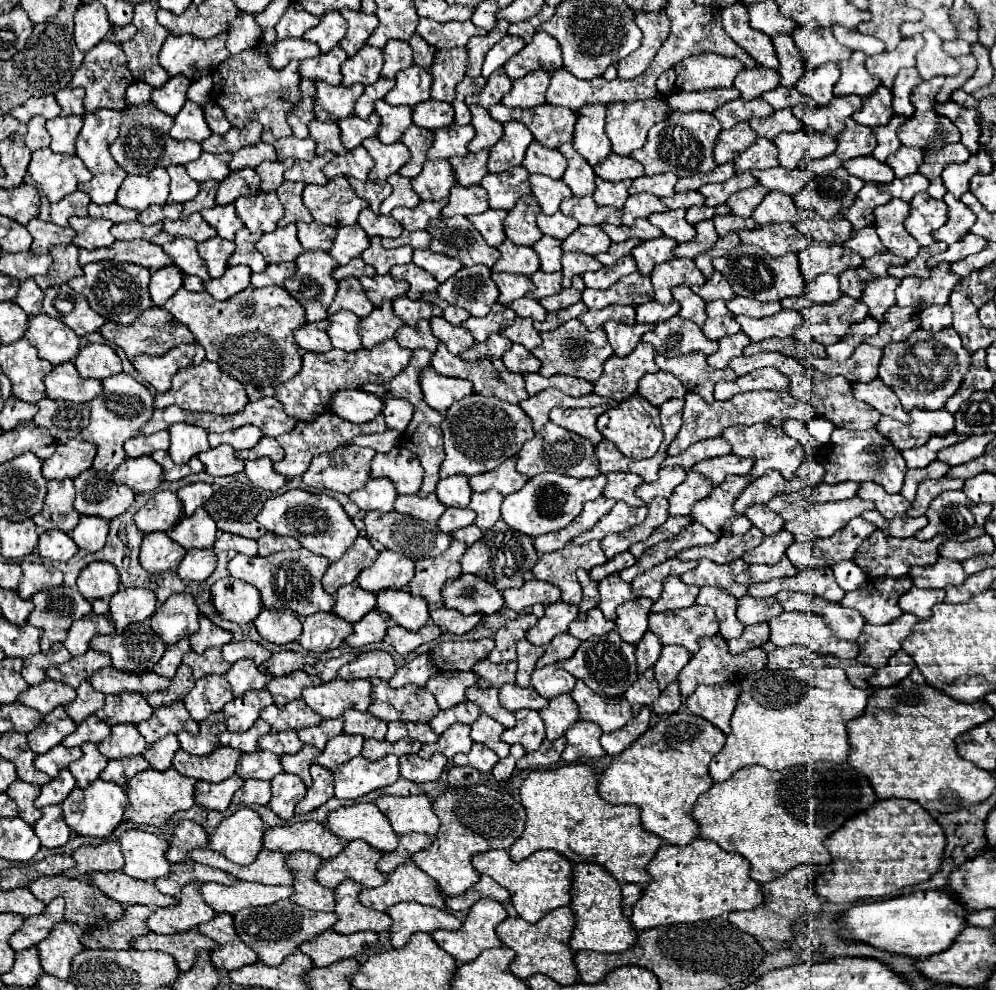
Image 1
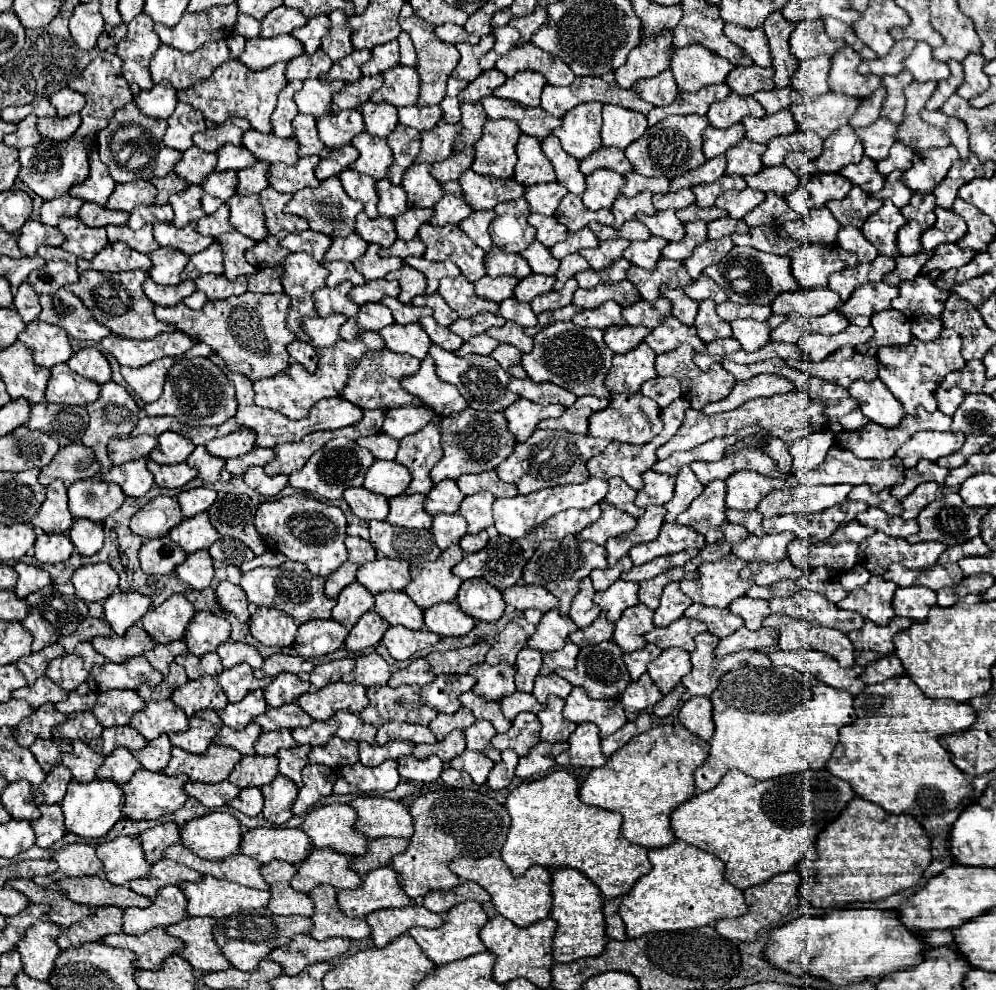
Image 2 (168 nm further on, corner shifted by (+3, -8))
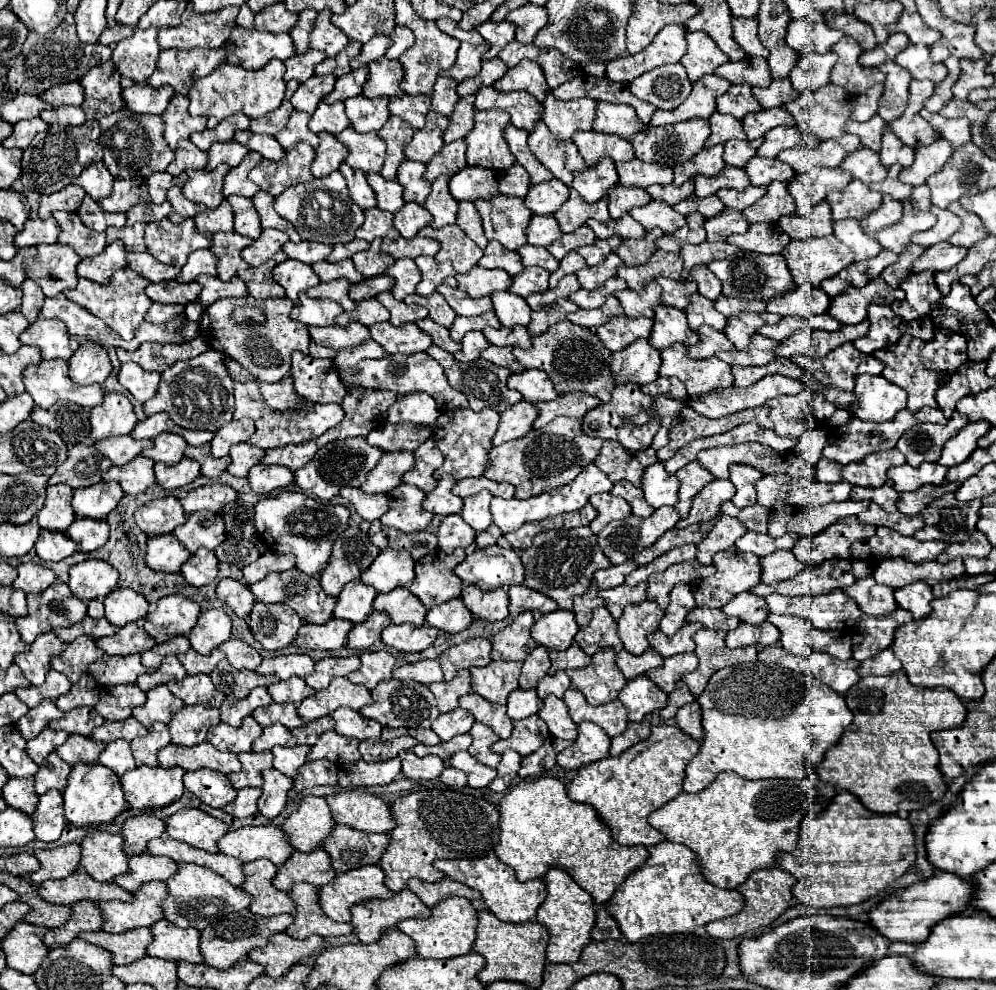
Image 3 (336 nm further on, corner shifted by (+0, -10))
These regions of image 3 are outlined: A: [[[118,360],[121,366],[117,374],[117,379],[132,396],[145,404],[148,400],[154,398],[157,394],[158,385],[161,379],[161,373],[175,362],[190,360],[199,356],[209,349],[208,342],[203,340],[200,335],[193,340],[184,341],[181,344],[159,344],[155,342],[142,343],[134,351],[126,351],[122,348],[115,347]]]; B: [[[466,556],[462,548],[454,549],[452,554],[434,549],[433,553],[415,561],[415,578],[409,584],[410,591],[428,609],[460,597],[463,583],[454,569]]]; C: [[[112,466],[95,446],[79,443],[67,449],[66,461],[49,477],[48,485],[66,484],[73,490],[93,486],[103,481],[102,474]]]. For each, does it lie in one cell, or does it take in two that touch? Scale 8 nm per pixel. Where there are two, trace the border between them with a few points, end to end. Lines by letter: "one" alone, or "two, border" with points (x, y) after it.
A: two, border (121, 363), (131, 361), (137, 363), (143, 369), (161, 372)
B: one
C: one

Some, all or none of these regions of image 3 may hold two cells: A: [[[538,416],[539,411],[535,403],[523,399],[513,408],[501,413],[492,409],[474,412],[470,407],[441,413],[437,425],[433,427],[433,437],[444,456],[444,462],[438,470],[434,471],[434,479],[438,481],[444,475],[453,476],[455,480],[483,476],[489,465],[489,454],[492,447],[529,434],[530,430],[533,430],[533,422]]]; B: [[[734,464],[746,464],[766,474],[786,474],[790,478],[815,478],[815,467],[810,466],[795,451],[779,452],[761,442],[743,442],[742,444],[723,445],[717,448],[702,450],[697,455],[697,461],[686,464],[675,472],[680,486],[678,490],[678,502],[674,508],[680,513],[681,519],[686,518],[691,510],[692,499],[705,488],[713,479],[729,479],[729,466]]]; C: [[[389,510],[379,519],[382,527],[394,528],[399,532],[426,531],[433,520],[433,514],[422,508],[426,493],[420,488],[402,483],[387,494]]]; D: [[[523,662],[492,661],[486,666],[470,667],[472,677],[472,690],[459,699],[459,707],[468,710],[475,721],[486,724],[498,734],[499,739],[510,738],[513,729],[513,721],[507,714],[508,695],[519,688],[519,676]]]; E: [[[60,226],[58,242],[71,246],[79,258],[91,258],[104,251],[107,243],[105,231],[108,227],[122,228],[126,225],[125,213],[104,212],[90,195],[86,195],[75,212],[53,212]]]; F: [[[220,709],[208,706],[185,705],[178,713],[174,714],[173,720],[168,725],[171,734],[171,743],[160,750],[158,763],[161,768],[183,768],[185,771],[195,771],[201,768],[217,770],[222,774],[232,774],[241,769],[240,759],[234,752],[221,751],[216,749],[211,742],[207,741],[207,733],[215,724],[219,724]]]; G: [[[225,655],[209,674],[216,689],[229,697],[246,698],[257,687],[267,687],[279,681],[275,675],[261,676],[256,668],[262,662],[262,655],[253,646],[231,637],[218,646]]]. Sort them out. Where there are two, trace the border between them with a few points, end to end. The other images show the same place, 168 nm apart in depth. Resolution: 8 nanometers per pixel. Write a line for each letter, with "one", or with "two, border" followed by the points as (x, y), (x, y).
A: two, border (501, 413), (495, 432), (491, 437), (491, 444), (493, 446)
B: two, border (697, 460), (698, 464), (713, 478)
C: one
D: two, border (471, 691), (493, 703), (504, 705)
E: two, border (77, 213), (79, 218), (88, 227), (104, 232)
F: two, border (206, 741), (204, 740), (196, 745), (189, 746), (170, 743)
G: two, border (225, 660), (238, 669), (245, 668), (254, 671)

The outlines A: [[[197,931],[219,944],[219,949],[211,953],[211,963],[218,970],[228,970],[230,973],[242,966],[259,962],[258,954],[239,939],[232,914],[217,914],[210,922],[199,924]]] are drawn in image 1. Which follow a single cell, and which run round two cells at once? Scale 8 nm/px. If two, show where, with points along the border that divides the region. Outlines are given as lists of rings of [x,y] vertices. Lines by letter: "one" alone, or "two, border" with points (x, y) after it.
A: one

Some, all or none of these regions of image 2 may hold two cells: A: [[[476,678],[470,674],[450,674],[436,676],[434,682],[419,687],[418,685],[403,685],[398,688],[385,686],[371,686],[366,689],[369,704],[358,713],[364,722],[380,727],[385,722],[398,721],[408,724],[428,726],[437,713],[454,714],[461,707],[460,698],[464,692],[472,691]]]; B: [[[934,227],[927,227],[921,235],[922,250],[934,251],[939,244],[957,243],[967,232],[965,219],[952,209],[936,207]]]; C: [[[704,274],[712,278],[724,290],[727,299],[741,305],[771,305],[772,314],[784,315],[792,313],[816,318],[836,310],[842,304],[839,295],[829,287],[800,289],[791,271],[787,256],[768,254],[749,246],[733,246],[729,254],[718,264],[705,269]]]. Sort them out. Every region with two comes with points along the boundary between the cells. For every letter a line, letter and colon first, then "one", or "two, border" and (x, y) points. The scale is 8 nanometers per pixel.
A: two, border (421, 687), (419, 695), (437, 712)
B: one
C: two, border (799, 289), (782, 291), (770, 304)

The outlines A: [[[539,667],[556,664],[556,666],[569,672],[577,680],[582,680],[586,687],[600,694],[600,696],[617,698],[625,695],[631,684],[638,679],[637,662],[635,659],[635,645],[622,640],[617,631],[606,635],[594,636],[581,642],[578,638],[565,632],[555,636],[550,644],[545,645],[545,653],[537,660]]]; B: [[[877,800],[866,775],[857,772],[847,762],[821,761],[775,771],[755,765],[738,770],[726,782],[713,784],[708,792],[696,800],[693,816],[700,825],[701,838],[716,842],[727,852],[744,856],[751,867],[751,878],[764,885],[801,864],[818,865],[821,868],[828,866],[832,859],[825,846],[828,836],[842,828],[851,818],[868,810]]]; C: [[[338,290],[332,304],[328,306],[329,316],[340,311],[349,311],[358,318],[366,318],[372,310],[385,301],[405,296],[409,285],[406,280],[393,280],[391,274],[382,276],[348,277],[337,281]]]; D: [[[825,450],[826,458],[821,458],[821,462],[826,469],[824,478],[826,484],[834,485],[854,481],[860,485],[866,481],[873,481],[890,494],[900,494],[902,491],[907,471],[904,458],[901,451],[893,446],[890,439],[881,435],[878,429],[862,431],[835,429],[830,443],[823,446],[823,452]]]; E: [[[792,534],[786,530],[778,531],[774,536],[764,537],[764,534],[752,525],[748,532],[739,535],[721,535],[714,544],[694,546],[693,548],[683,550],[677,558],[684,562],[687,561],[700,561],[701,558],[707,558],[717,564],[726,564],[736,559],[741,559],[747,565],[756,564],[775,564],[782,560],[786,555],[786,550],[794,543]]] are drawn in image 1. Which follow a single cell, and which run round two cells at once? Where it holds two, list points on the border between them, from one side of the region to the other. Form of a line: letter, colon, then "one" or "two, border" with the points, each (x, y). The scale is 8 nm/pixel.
A: two, border (581, 642), (569, 657), (555, 663)
B: one
C: two, border (359, 278), (365, 295), (375, 306)
D: one
E: two, border (764, 537), (759, 544), (749, 549), (741, 558)

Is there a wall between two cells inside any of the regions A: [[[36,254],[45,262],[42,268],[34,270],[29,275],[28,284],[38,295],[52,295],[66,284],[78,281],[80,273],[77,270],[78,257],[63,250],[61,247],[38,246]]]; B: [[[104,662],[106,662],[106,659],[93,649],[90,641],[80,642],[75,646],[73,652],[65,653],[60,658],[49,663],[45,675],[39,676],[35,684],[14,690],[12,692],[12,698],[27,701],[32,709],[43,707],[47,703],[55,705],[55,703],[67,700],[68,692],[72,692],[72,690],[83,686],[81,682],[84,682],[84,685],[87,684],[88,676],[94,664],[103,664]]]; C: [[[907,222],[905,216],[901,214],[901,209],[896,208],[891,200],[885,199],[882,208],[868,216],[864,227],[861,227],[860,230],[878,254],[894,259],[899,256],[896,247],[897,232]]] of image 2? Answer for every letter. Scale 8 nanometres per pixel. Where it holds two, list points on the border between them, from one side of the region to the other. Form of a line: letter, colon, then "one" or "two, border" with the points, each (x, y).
A: one
B: two, border (45, 675), (57, 684), (67, 693)
C: one

